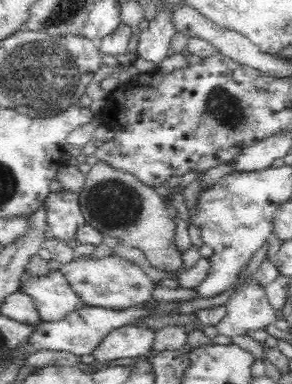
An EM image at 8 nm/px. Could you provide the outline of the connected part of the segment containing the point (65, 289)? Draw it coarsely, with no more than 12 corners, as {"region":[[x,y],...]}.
{"region":[[61,269],[25,274],[18,290],[44,321],[83,306]]}

